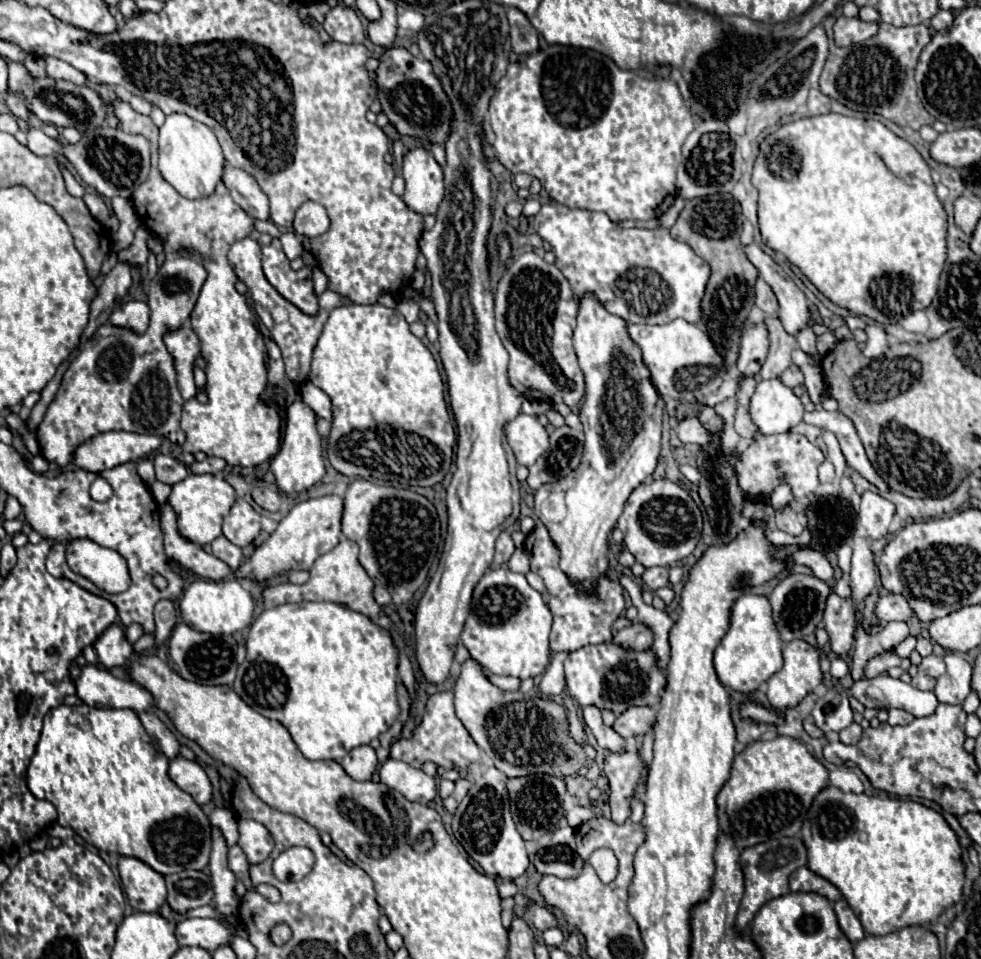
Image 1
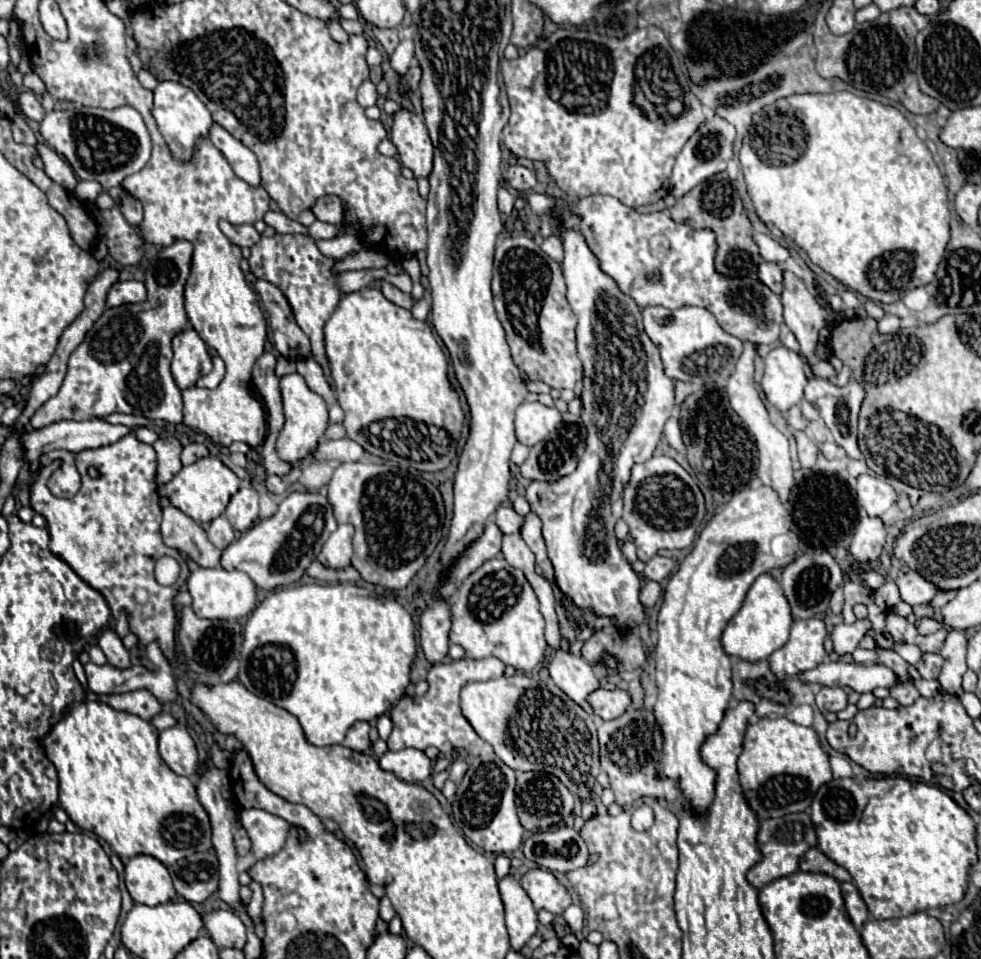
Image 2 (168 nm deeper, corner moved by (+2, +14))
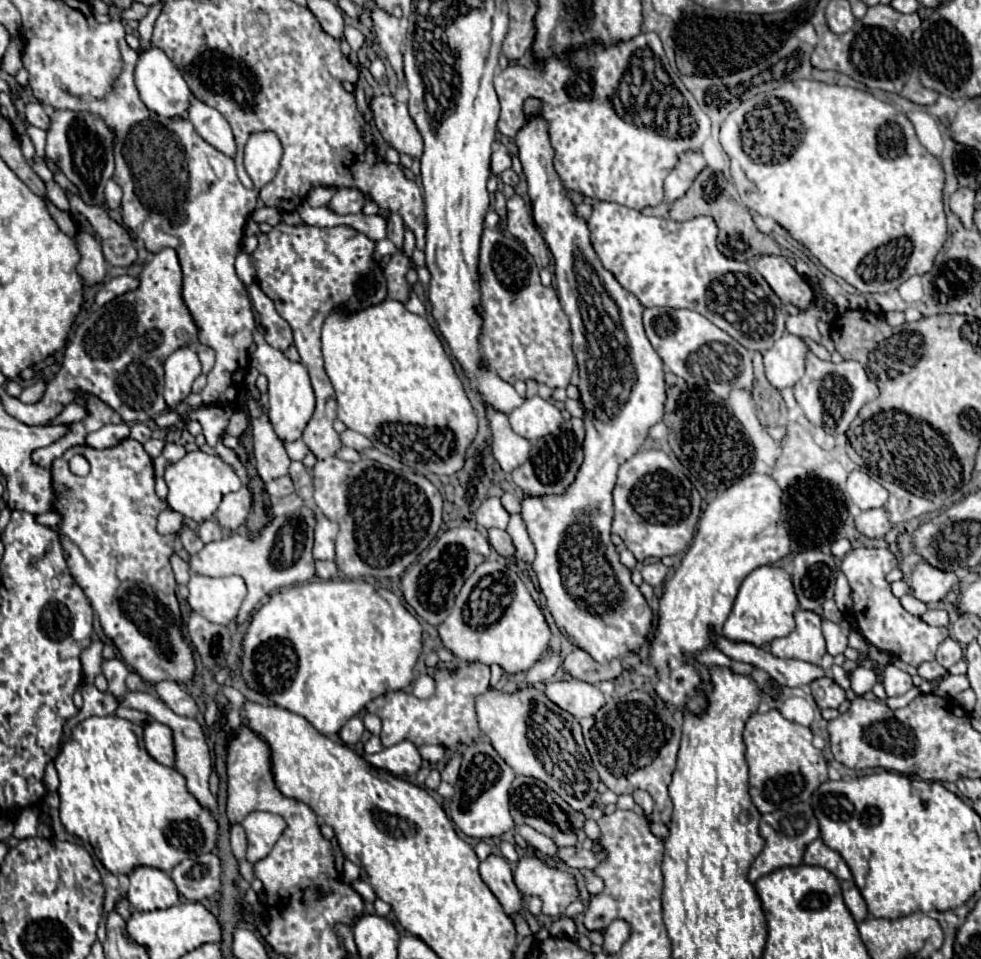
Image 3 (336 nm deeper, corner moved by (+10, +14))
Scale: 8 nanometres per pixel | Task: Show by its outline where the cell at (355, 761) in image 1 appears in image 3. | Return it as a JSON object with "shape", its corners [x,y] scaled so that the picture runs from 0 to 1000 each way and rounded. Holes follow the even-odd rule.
{"shape":[[[361,747],[347,761],[347,770],[349,770],[351,776],[363,776],[363,774],[367,774],[369,763],[371,763],[371,755],[369,755],[369,751],[365,747]]]}

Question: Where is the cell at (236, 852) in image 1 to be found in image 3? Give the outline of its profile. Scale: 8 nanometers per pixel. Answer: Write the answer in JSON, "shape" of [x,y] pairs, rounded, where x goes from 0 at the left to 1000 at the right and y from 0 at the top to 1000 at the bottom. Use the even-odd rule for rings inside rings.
{"shape":[[[239,859],[234,865],[234,880],[236,880],[236,888],[243,897],[251,895],[251,868],[247,865],[245,859]]]}

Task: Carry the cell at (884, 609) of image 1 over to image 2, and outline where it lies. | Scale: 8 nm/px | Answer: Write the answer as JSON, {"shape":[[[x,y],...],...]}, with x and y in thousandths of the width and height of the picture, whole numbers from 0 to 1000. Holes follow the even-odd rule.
{"shape":[[[917,596],[913,601],[913,609],[917,615],[917,624],[928,632],[940,632],[946,630],[952,619],[956,617],[952,609],[942,605],[936,596]]]}

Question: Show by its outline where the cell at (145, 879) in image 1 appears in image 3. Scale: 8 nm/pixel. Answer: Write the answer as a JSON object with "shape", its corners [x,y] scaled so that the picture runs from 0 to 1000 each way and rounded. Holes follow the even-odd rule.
{"shape":[[[145,903],[133,911],[130,938],[141,951],[153,951],[181,943],[183,932],[169,909]]]}

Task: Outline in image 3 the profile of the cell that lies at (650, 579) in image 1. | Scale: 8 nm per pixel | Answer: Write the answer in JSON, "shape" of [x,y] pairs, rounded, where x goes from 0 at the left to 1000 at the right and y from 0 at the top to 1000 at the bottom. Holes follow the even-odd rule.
{"shape":[[[669,586],[669,588],[656,588],[652,596],[654,596],[656,607],[663,609],[663,611],[667,611],[667,613],[671,613],[671,611],[677,607],[677,603],[681,601],[681,592],[679,592],[675,586]]]}

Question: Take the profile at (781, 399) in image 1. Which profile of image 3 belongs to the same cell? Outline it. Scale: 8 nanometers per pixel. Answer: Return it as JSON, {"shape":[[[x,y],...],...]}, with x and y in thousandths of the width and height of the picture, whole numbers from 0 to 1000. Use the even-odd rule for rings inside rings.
{"shape":[[[799,348],[793,357],[789,357],[789,361],[777,369],[781,394],[785,396],[785,400],[793,407],[809,403],[818,394],[818,386],[822,384],[822,369],[824,359],[815,350]]]}

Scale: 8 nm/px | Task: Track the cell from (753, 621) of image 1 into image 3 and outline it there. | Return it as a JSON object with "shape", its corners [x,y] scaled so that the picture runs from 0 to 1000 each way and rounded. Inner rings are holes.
{"shape":[[[775,590],[767,594],[748,626],[748,634],[736,655],[736,661],[750,669],[765,669],[769,674],[779,674],[789,665],[797,665],[809,657],[809,638],[813,634],[813,624],[805,607],[805,599],[793,590]]]}

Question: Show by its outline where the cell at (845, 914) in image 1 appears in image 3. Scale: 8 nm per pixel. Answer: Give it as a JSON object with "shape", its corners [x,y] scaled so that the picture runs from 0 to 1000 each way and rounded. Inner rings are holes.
{"shape":[[[871,918],[858,920],[858,932],[860,932],[860,941],[862,941],[864,949],[869,951],[871,959],[877,964],[885,955],[885,947],[883,947],[883,941],[881,941],[875,924],[871,922]]]}

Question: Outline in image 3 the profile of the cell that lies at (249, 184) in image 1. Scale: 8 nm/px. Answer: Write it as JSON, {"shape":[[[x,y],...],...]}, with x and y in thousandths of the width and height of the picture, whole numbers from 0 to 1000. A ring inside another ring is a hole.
{"shape":[[[196,100],[194,102],[192,125],[198,129],[200,138],[212,150],[216,150],[220,156],[224,156],[232,163],[241,161],[241,150],[239,150],[234,129],[230,127],[230,123],[226,123],[226,119],[222,115],[218,115],[216,111],[210,111],[206,104]]]}

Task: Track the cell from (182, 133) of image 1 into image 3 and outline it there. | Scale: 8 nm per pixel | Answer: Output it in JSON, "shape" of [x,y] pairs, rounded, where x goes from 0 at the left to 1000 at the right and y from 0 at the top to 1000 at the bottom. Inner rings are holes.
{"shape":[[[153,48],[153,50],[141,54],[141,65],[137,71],[137,86],[143,96],[143,104],[151,111],[151,115],[155,115],[163,121],[171,121],[171,123],[179,123],[179,121],[190,123],[196,96],[194,96],[190,83],[186,81],[183,73],[163,50]]]}

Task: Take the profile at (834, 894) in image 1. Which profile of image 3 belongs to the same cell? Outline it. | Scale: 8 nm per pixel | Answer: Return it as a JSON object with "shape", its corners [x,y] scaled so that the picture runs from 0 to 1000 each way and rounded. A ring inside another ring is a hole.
{"shape":[[[836,874],[830,876],[824,884],[822,884],[822,891],[820,891],[820,899],[826,901],[826,903],[838,903],[842,907],[846,907],[854,918],[866,918],[869,911],[866,911],[866,905],[864,901],[860,899],[860,895],[844,884]]]}

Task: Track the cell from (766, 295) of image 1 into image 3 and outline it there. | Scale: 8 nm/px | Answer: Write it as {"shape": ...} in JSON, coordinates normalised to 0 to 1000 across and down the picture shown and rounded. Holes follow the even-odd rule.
{"shape":[[[779,265],[771,271],[771,282],[781,290],[797,315],[805,315],[815,323],[830,315],[830,302],[826,300],[824,292],[815,288],[799,267]]]}

